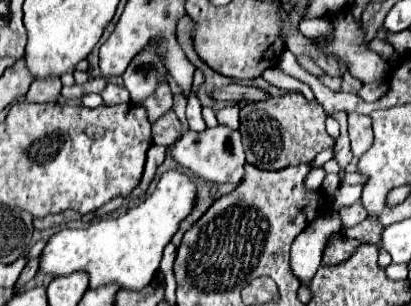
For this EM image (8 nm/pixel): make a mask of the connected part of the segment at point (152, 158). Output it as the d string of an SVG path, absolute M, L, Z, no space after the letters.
M151 146L149 148L149 152L147 152L147 164L145 164L145 172L143 172L143 178L141 178L141 184L135 188L135 192L131 194L131 196L141 196L145 190L147 190L147 186L149 186L149 182L153 180L153 176L155 176L155 170L157 170L157 166L161 164L165 160L165 146Z

